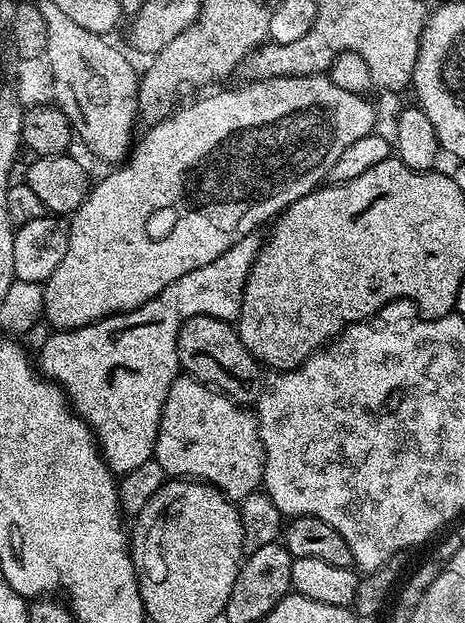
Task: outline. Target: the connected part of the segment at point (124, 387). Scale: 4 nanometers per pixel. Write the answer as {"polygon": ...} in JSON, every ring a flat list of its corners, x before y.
{"polygon":[[258,231,250,232,245,238,241,238,241,242,233,242,233,246,229,246,229,250,225,250,225,254,213,258,213,262,209,262,197,270,189,270,189,274,185,274,181,278,177,278,177,282,165,286,165,290,161,290,161,294,157,294,152,300,142,304,140,308,134,308,132,312,118,312,115,316,106,316,103,320,86,324,80,328,52,331,50,333,52,336,40,346,39,360,37,356,38,371,47,379,52,380,53,383,58,384,66,392,75,415,80,416,91,427,91,431,94,432,95,438,99,442,99,450,103,453,103,459,107,461,107,465,110,466,112,472,116,474,132,472,137,470,137,466,145,466,145,462,149,462,154,457,165,398,169,394,169,386,173,386,176,376,180,375,181,372,179,359,177,358,177,334,181,330,183,323,194,316,208,316,209,318,217,318,228,322,238,321,245,282,249,278,249,270,259,253,259,247,262,246,264,241,264,237,259,235]]}

